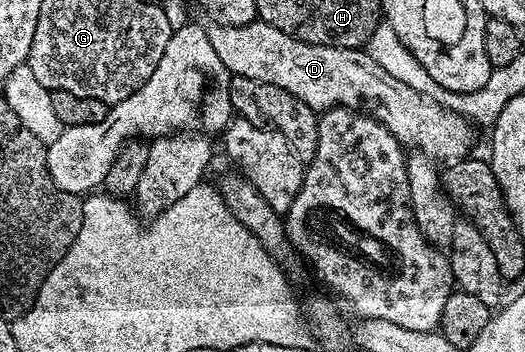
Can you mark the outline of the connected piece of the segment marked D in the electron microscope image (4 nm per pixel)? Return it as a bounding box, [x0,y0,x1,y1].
[209,21,476,161]

